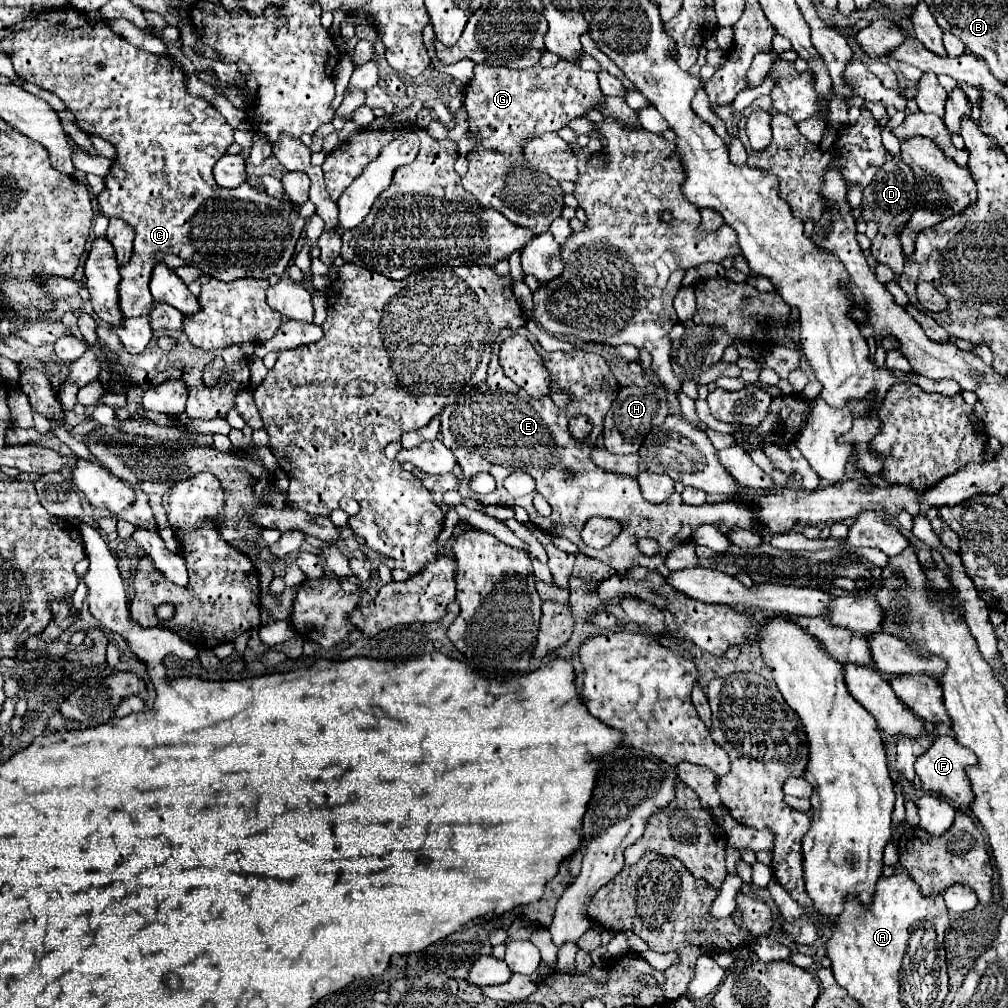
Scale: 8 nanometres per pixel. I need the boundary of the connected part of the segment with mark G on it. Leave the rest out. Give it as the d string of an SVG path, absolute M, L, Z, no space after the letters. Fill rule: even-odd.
M564 59L550 69L536 65L532 69L518 71L477 64L474 77L464 85L462 105L468 113L468 131L474 133L478 141L468 153L468 171L462 175L462 187L484 207L500 211L512 223L536 233L546 233L564 209L560 183L550 175L530 175L532 169L516 167L526 167L526 141L540 137L546 131L556 133L572 119L584 117L588 111L604 105L598 75Z

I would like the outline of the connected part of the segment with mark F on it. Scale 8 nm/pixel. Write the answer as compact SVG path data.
M940 735L934 739L932 747L918 759L918 763L914 767L916 767L916 775L922 781L924 791L936 793L944 799L950 799L950 801L962 805L962 807L970 807L974 801L974 793L970 787L970 779L966 775L966 767L974 767L976 763L978 761L976 761L976 755L972 751L962 747L956 739Z

